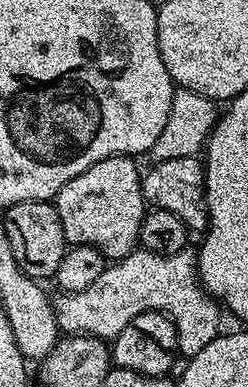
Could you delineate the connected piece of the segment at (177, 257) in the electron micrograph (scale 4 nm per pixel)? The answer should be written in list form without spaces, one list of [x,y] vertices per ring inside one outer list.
[[[144,250],[129,252],[123,259],[106,266],[87,290],[67,292],[52,301],[58,329],[65,334],[98,336],[100,340],[112,342],[135,314],[161,312],[173,321],[180,355],[188,358],[199,354],[199,350],[222,331],[222,309],[202,288],[199,260],[191,252],[186,250],[166,256]]]

